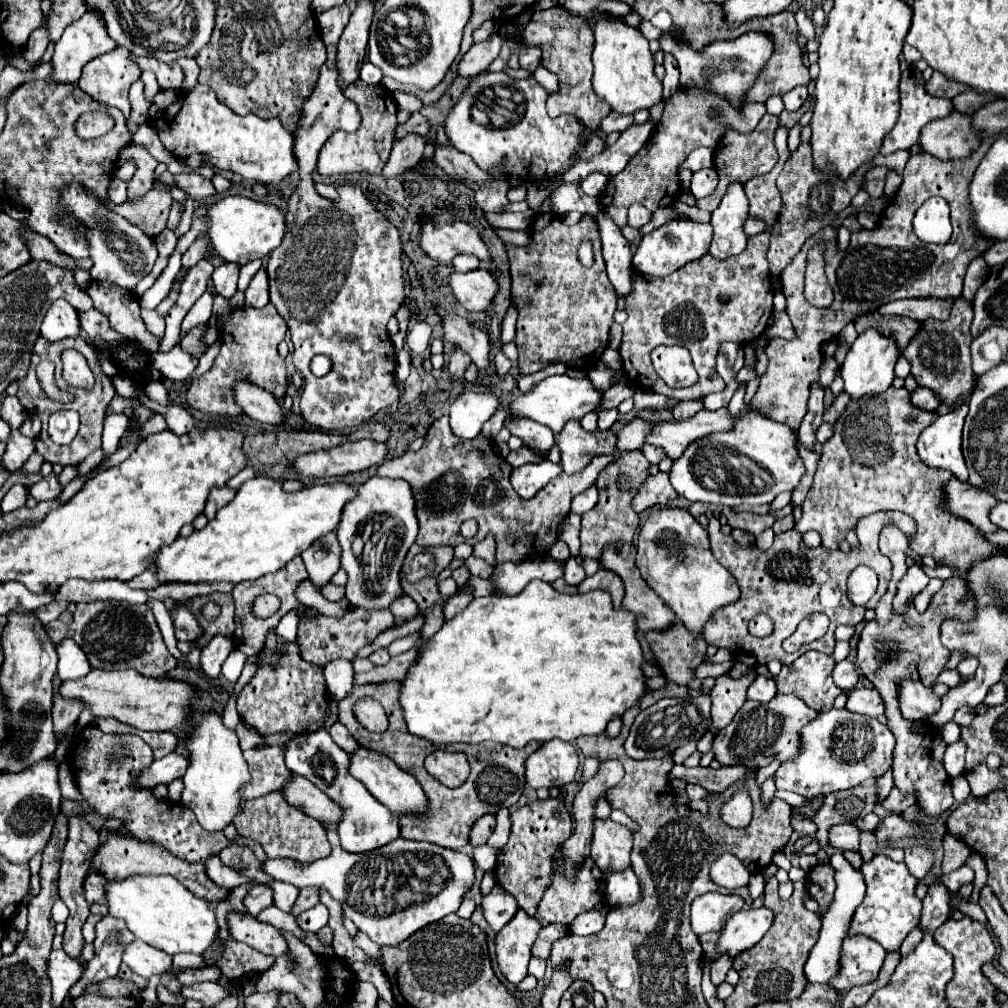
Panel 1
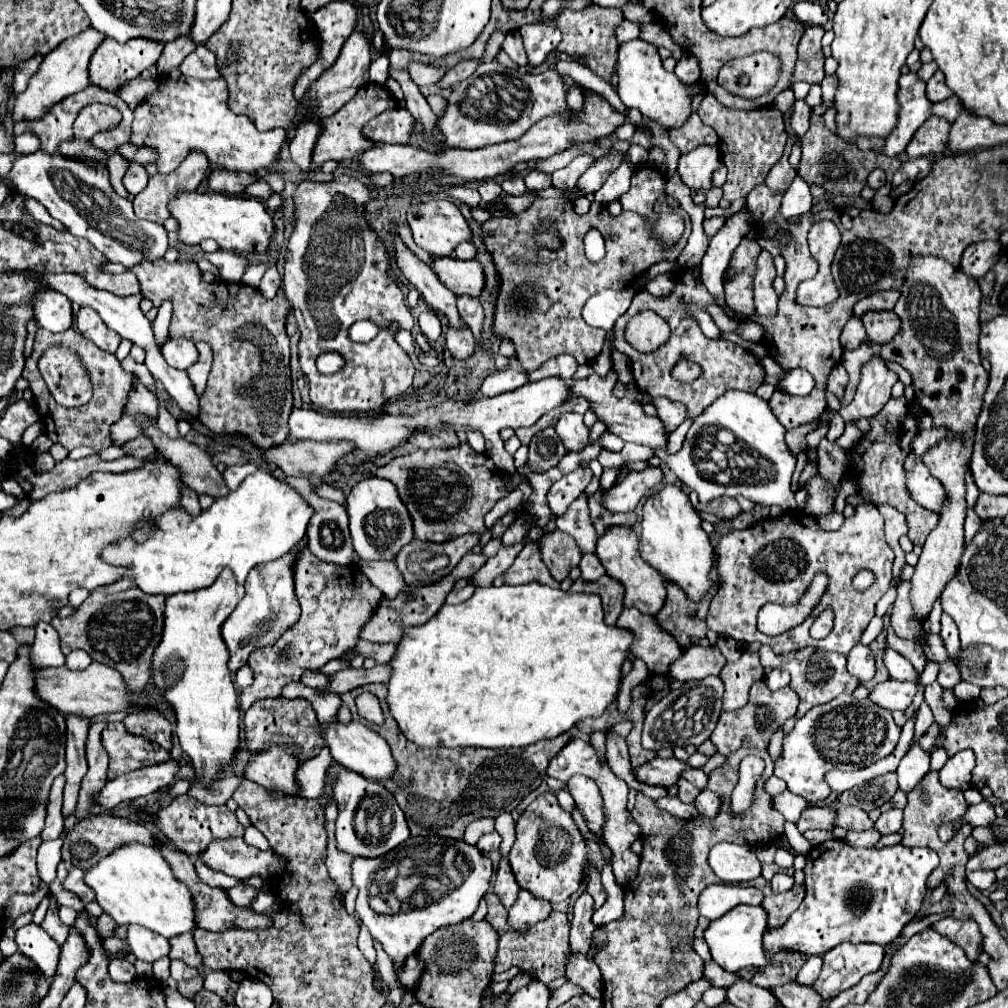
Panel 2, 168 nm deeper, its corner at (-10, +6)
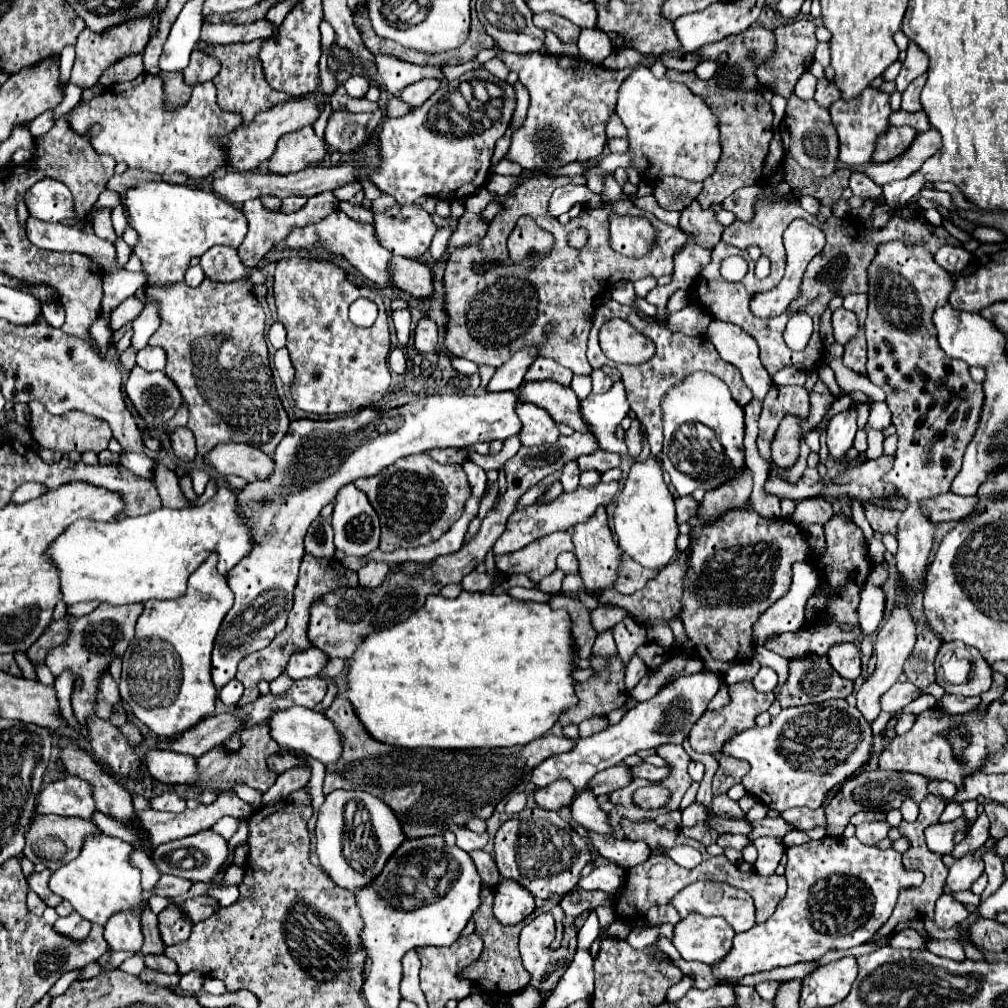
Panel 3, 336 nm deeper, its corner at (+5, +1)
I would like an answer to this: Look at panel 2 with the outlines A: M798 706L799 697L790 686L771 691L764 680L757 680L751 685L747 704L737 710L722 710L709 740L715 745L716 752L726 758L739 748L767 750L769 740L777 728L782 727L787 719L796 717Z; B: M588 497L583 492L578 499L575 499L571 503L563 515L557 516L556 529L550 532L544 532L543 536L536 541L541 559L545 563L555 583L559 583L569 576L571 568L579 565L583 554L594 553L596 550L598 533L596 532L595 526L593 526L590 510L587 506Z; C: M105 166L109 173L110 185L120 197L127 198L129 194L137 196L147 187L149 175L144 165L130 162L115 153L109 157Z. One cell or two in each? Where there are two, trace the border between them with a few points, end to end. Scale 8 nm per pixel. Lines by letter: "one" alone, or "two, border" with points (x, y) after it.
A: one
B: two, border (556, 528), (566, 532), (583, 553)
C: two, border (130, 162), (122, 176), (123, 187), (129, 193)

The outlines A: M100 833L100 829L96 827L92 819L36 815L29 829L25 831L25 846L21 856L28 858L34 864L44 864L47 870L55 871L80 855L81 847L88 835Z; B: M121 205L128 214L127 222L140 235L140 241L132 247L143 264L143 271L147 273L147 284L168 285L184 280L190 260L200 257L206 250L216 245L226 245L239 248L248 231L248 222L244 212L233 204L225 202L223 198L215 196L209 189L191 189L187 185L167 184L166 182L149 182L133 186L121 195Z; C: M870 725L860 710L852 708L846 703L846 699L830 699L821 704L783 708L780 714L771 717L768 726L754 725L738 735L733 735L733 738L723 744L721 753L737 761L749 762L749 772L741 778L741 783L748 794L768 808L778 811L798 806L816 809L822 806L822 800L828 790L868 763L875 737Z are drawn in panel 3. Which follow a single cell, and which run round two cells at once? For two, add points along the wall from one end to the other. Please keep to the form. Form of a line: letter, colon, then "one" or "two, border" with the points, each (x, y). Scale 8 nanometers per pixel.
A: one
B: one
C: one

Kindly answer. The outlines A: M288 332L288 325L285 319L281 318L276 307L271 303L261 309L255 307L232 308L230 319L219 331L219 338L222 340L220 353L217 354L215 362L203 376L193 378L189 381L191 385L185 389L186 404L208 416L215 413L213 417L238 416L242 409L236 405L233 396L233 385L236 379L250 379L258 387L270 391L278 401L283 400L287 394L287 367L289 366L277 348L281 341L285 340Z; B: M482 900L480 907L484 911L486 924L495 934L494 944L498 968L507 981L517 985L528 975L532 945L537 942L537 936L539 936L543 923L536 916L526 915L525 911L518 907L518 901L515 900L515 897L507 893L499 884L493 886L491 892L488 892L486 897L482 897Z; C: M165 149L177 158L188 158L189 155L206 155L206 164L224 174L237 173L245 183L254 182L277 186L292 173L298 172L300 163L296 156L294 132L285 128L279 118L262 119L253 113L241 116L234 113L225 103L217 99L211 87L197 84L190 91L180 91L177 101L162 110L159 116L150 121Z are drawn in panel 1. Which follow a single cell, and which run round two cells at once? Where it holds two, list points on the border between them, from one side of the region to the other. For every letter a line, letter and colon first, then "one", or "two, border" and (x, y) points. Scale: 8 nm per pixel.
A: one
B: two, border (519, 908), (507, 922), (495, 934)
C: one

